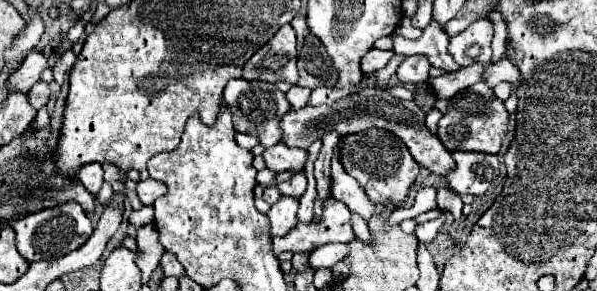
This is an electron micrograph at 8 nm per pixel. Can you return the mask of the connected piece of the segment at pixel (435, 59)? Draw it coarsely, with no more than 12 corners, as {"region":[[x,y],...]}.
{"region":[[431,20],[419,40],[393,34],[397,54],[423,54],[433,66],[457,70],[449,36]]}

